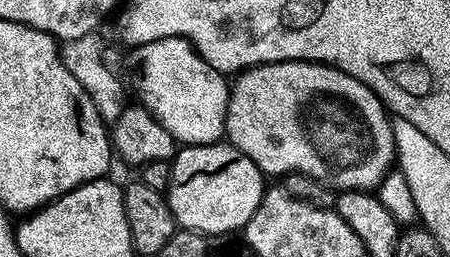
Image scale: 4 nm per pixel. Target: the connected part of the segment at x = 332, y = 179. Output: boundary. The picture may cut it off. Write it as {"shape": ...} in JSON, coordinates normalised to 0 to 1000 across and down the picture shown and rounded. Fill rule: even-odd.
{"shape":[[[660,237],[656,245],[587,245],[580,261],[562,261],[544,272],[533,311],[522,311],[520,342],[511,362],[511,397],[507,405],[507,455],[498,475],[504,553],[529,576],[573,658],[584,665],[589,685],[629,689],[651,673],[678,681],[691,696],[704,696],[709,712],[722,712],[736,728],[740,747],[760,743],[816,743],[842,732],[844,708],[864,665],[873,661],[876,623],[880,611],[880,553],[871,514],[873,467],[862,463],[867,451],[864,420],[851,385],[836,366],[829,339],[820,335],[802,296],[767,268],[749,261],[733,245],[696,245],[691,237]]]}

